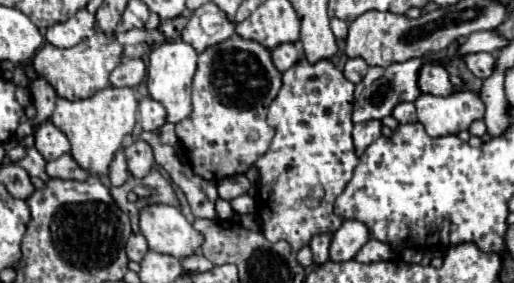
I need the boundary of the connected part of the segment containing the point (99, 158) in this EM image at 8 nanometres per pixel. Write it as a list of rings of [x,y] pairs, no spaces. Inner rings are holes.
[[[108,86],[86,100],[66,100],[56,98],[56,110],[52,114],[52,124],[60,128],[72,142],[72,156],[80,168],[90,174],[108,174],[108,166],[118,148],[122,148],[124,138],[132,132],[136,124],[138,100],[132,88]]]

